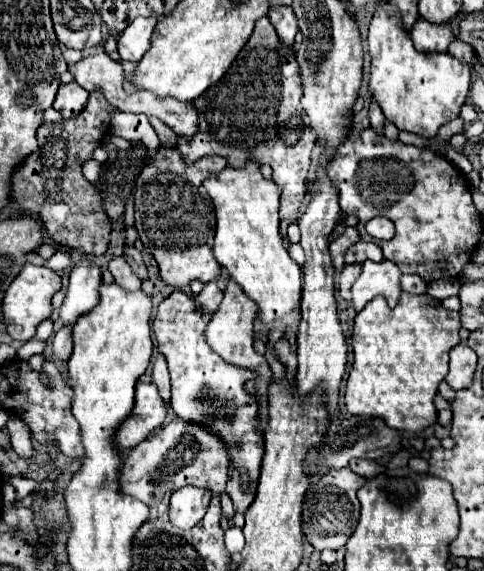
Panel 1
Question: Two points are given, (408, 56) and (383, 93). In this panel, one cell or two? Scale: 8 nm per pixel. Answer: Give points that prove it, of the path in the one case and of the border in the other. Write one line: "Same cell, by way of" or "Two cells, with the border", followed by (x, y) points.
Same cell, by way of (396, 74)

